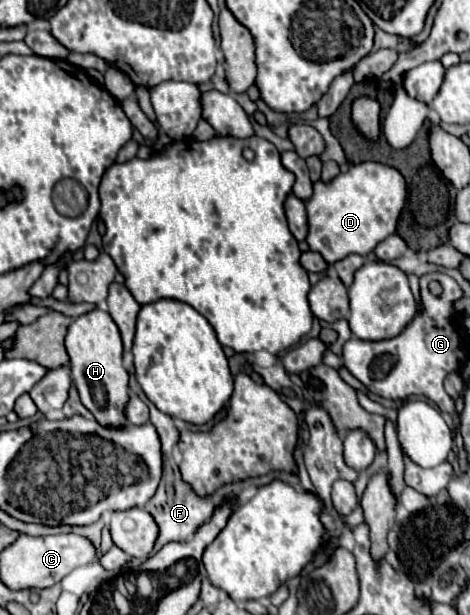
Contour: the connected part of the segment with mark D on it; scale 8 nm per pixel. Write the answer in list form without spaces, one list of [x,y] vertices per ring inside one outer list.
[[[364,161],[340,173],[330,185],[314,183],[314,195],[306,205],[308,211],[308,245],[328,263],[336,263],[350,253],[368,255],[388,235],[396,233],[398,217],[406,205],[406,181],[394,167]]]

